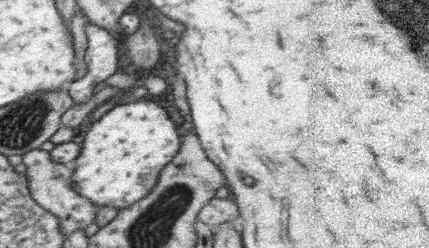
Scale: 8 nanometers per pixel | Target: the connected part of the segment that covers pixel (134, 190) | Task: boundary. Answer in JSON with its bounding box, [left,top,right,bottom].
[72,101,181,208]

